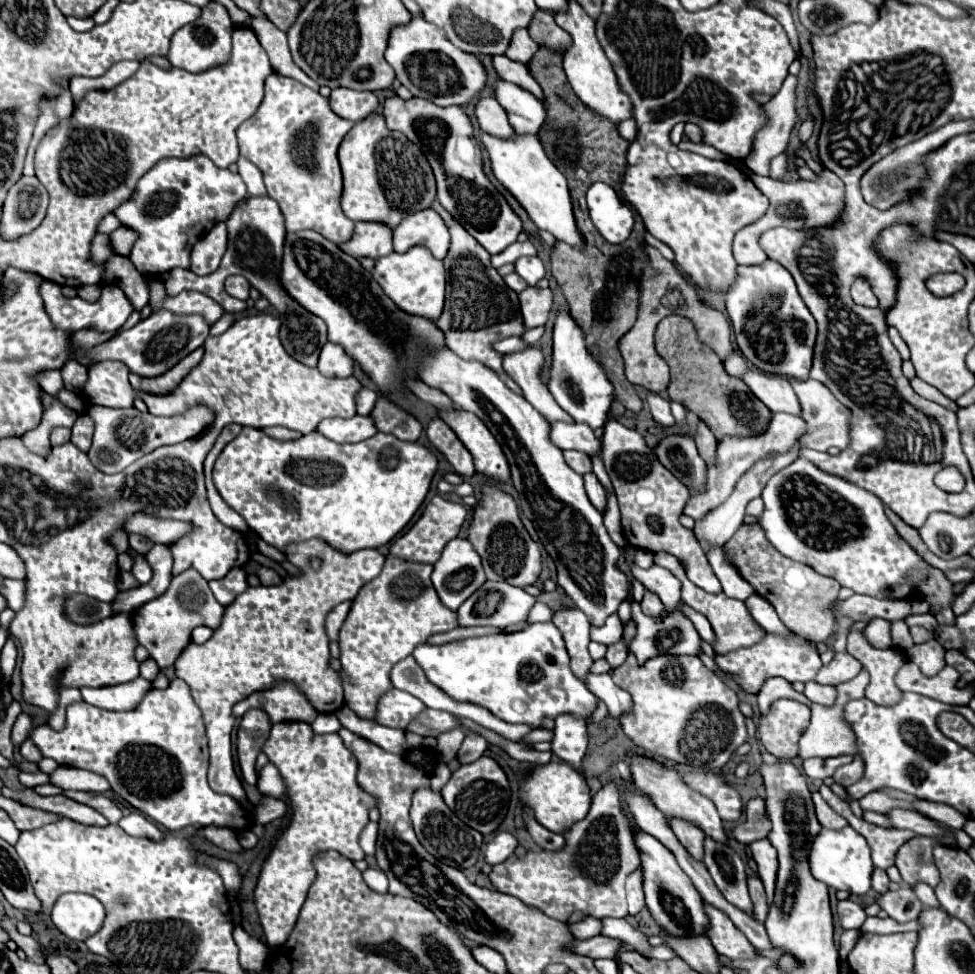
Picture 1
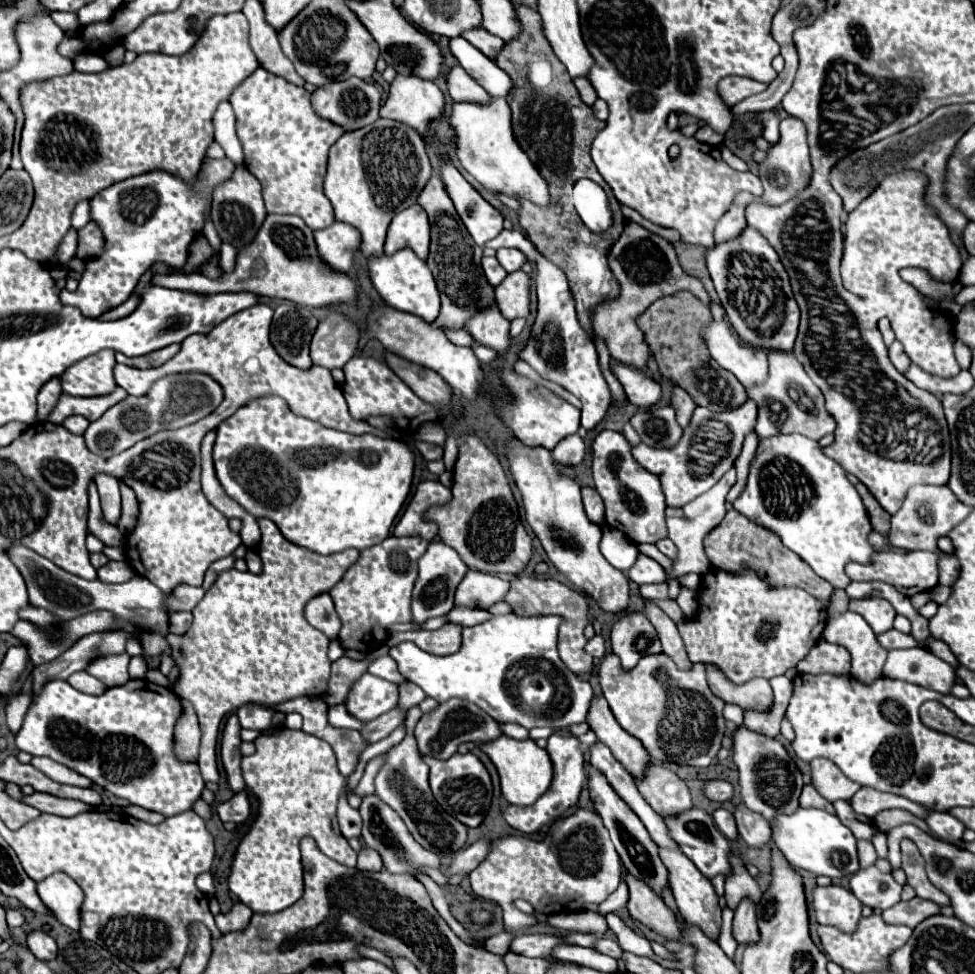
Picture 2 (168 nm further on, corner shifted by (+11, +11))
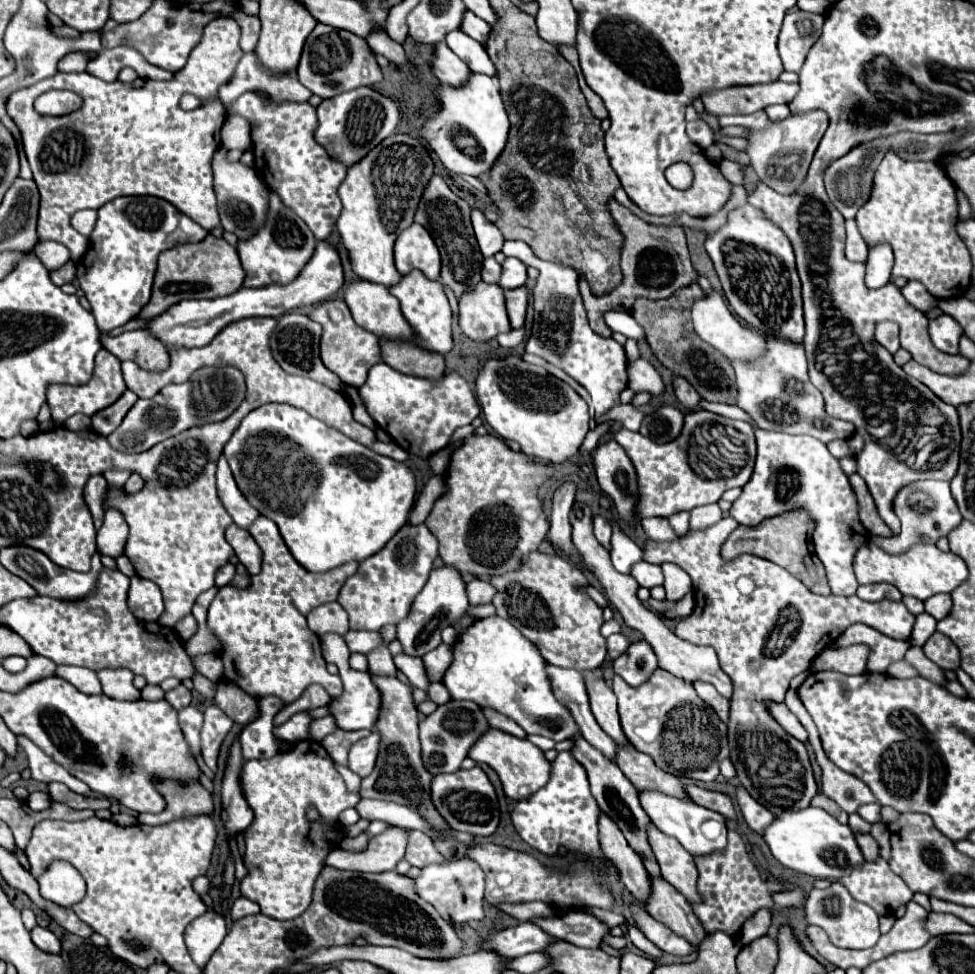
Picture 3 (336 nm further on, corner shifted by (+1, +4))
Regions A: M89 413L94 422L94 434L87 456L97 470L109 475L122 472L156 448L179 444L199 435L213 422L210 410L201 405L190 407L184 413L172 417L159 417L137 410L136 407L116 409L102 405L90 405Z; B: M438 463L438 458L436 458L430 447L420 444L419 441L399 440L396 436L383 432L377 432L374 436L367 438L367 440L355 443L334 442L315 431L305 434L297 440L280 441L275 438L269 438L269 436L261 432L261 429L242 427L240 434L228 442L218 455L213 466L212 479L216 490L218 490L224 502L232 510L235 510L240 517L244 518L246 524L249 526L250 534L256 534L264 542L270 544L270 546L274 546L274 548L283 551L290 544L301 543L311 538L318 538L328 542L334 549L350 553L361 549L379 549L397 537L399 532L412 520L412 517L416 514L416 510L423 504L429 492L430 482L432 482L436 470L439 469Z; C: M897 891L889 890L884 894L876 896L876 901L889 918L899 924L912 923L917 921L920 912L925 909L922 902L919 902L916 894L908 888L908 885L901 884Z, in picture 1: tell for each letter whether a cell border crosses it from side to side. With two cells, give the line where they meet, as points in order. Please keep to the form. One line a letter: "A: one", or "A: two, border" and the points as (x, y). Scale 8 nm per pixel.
A: one
B: one
C: one

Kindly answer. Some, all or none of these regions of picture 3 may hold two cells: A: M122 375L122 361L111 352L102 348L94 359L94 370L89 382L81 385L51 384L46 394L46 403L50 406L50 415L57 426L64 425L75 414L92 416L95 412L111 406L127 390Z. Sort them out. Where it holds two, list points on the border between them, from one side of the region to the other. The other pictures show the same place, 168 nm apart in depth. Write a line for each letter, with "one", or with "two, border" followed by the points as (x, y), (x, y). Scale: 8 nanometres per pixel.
A: one

